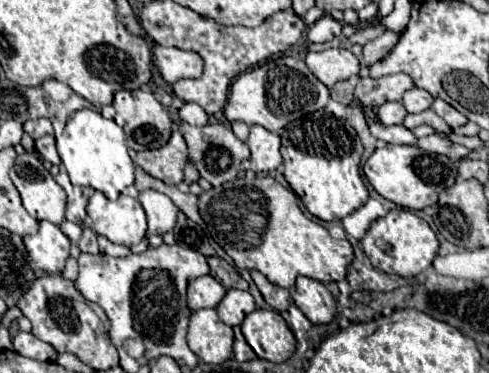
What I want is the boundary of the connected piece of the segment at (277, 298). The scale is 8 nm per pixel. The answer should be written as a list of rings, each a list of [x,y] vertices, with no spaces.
[[[251,270],[251,278],[253,278],[253,282],[257,284],[257,288],[259,288],[259,292],[263,294],[265,302],[267,302],[271,308],[275,308],[275,310],[279,310],[279,312],[285,312],[285,310],[289,308],[289,304],[291,304],[291,294],[289,294],[289,290],[271,284],[271,282],[269,282],[261,272],[257,272],[257,270]]]

